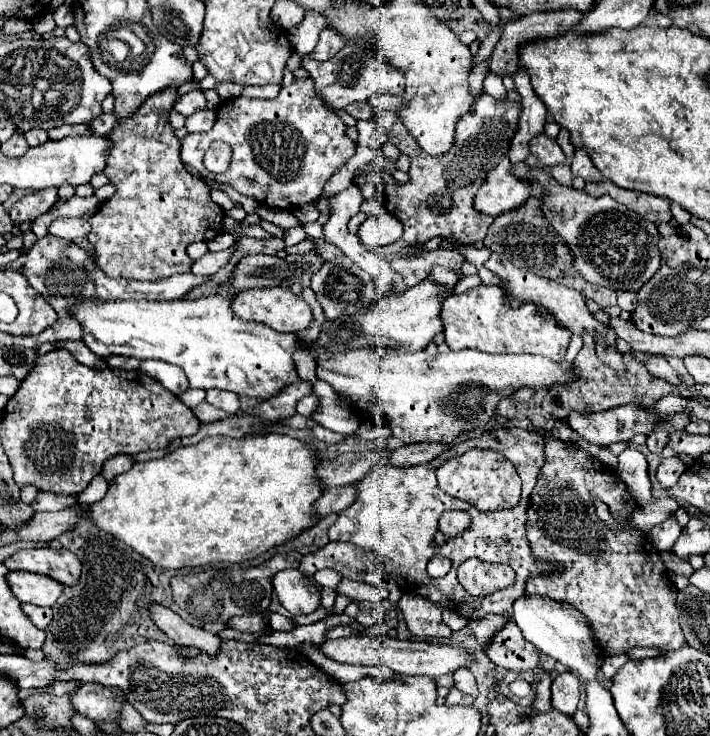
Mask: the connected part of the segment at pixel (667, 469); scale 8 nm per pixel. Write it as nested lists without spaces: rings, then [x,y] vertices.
[[[677,456],[663,458],[661,464],[659,464],[659,468],[657,468],[657,480],[659,480],[661,488],[667,490],[667,488],[675,486],[677,480],[679,480],[679,476],[685,472],[685,468],[687,468],[687,464],[683,464]]]

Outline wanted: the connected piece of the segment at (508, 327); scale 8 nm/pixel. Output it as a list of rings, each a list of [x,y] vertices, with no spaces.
[[[477,286],[459,296],[449,296],[441,306],[445,344],[459,350],[479,350],[487,354],[539,354],[551,360],[561,360],[567,352],[571,332],[559,328],[553,320],[537,314],[533,304],[511,308],[505,304],[505,292],[499,286]]]

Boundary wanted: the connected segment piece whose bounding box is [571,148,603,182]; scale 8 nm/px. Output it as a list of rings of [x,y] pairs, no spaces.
[[[575,150],[575,156],[573,156],[573,162],[571,162],[571,170],[575,176],[581,176],[585,182],[599,182],[603,180],[601,172],[595,168],[595,164],[591,162],[589,154],[585,150]]]

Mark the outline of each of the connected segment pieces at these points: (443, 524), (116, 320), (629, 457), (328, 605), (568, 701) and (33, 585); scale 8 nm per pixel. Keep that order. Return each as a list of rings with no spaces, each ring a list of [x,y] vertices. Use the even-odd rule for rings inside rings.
[[[447,510],[441,514],[441,520],[439,520],[439,530],[447,536],[447,538],[453,538],[457,534],[461,534],[465,528],[469,528],[471,520],[469,520],[469,514],[463,512],[463,510]]]
[[[207,296],[199,300],[81,300],[69,312],[83,328],[85,346],[101,356],[133,356],[163,360],[185,370],[191,388],[221,388],[251,398],[271,398],[281,388],[297,382],[291,360],[299,344],[295,334],[279,334],[259,322],[245,322],[233,314],[231,300]]]
[[[627,448],[619,454],[619,464],[615,468],[617,476],[627,484],[627,490],[631,492],[631,496],[635,496],[637,500],[651,500],[651,482],[647,476],[647,460],[645,456],[635,450],[635,448]]]
[[[323,588],[323,590],[321,590],[321,606],[327,610],[327,616],[335,614],[335,612],[333,612],[333,604],[335,604],[335,590]]]
[[[561,672],[551,684],[551,704],[555,710],[573,716],[579,704],[579,678],[571,672]]]
[[[11,572],[7,582],[19,602],[35,606],[53,606],[63,592],[63,586],[57,580],[31,572]]]

